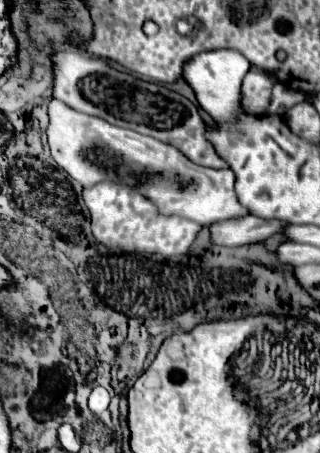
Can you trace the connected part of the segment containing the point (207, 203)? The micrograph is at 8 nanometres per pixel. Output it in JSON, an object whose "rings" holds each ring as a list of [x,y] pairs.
{"rings":[[[50,100],[48,116],[50,124],[46,134],[52,158],[86,188],[102,180],[128,184],[150,198],[162,214],[192,218],[202,226],[210,226],[216,220],[248,214],[234,194],[234,174],[230,168],[214,170],[196,166],[170,144],[142,136],[134,130],[112,126],[102,118],[70,110],[70,106],[60,100]]]}

